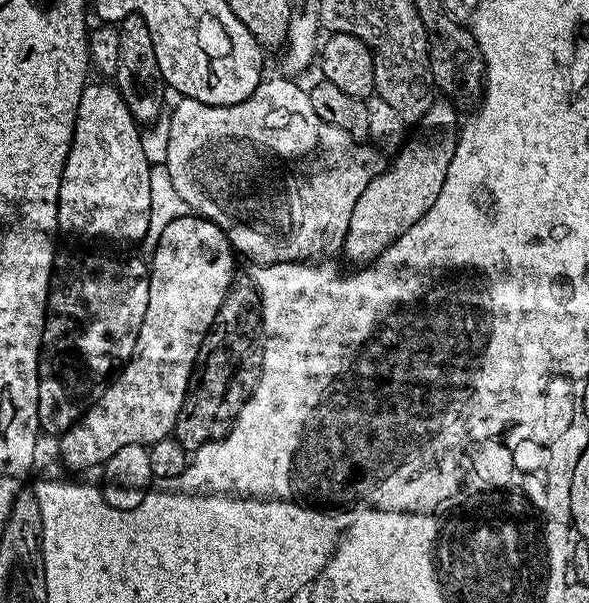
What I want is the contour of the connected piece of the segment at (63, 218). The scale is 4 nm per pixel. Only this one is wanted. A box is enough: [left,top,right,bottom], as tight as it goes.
[57,85,151,243]

